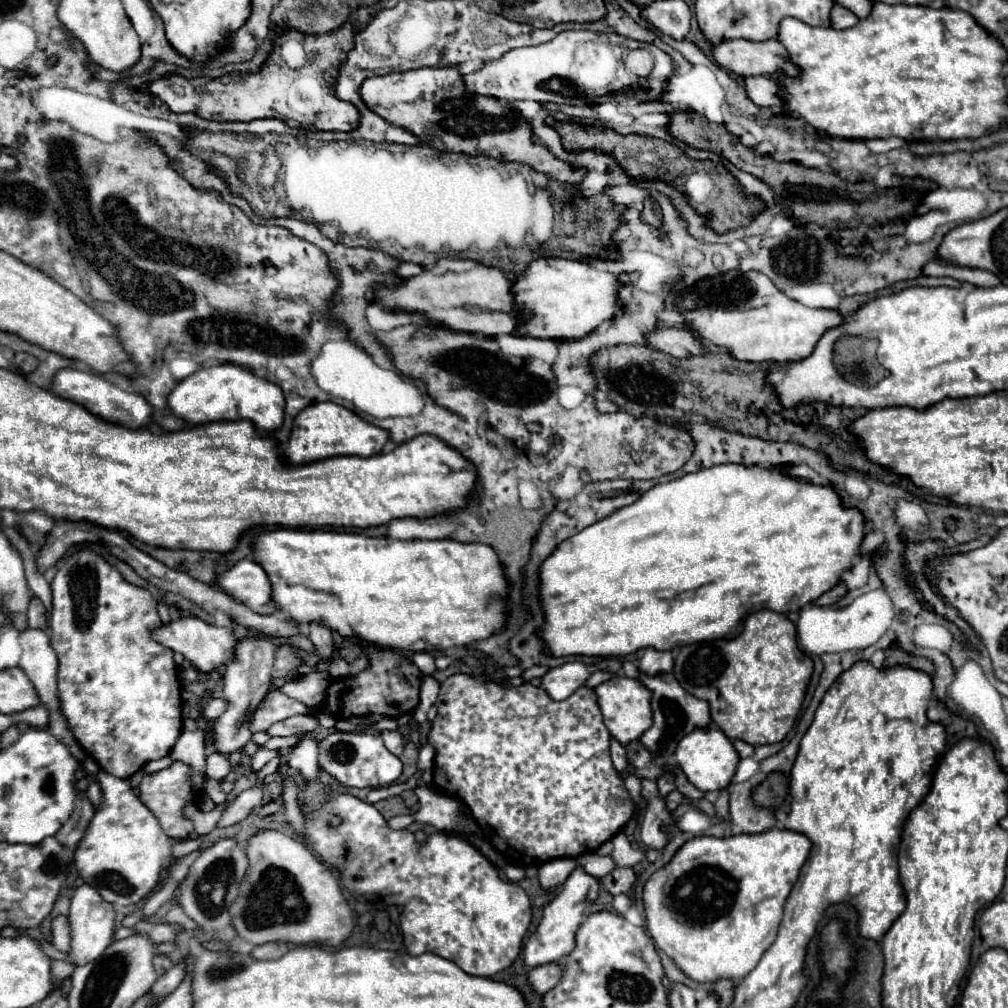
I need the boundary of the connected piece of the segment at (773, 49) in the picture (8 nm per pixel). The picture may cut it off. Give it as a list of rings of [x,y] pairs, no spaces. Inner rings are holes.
[[[724,39],[712,45],[714,61],[734,71],[740,77],[750,75],[772,75],[776,71],[784,71],[786,75],[798,75],[798,67],[788,59],[786,49],[780,41],[760,41],[752,43],[746,39]]]

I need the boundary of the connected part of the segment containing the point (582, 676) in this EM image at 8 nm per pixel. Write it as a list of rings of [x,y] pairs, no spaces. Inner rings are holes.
[[[578,661],[564,663],[564,665],[558,665],[558,667],[550,669],[540,679],[540,687],[554,701],[562,701],[562,699],[570,697],[578,687],[582,687],[584,681],[588,679],[588,675],[590,675],[590,671],[584,663],[578,663]]]

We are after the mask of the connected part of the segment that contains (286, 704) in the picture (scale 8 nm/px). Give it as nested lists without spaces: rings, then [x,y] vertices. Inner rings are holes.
[[[278,689],[276,691],[270,691],[266,695],[266,699],[262,701],[262,705],[256,709],[254,717],[252,717],[252,733],[256,731],[266,731],[272,723],[278,723],[278,721],[284,721],[292,715],[308,715],[308,713],[314,713],[312,709],[304,707],[300,701],[296,699],[290,699],[286,697],[284,693],[280,693]]]

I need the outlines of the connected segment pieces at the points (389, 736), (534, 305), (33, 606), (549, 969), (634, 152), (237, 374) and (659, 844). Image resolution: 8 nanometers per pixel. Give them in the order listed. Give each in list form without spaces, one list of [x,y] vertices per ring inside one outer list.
[[[382,731],[380,737],[382,737],[382,741],[384,741],[384,745],[386,745],[386,749],[388,749],[390,753],[400,755],[400,753],[404,751],[406,741],[404,741],[404,737],[402,737],[400,731]]]
[[[540,257],[516,275],[512,293],[516,293],[516,309],[528,317],[516,335],[538,339],[580,339],[604,321],[612,319],[618,305],[618,289],[622,281],[614,273],[604,273],[588,267],[582,261]]]
[[[32,597],[30,605],[28,605],[28,625],[30,629],[44,629],[46,625],[46,609],[42,605],[42,601],[38,597]]]
[[[558,963],[540,965],[528,971],[528,987],[534,995],[544,995],[548,989],[552,989],[560,981],[560,977],[562,977],[562,971]]]
[[[548,117],[546,119],[546,123],[550,125],[550,127],[554,127],[560,135],[562,135],[562,145],[564,145],[564,149],[566,151],[586,151],[586,149],[594,149],[594,151],[600,151],[600,153],[606,153],[606,155],[610,155],[610,157],[614,157],[616,161],[618,161],[618,165],[622,167],[622,171],[628,175],[628,177],[632,177],[632,179],[636,179],[636,181],[666,181],[668,185],[672,185],[674,189],[678,189],[680,193],[684,193],[686,197],[688,197],[688,193],[686,193],[686,181],[688,181],[688,177],[692,175],[692,173],[698,173],[698,169],[700,171],[704,171],[704,169],[708,169],[708,163],[704,163],[704,161],[692,161],[684,151],[680,151],[676,145],[672,145],[672,143],[666,143],[666,141],[662,141],[662,139],[652,139],[652,137],[644,137],[644,135],[618,135],[618,133],[614,133],[614,131],[610,131],[610,129],[602,129],[602,127],[582,127],[582,125],[578,125],[578,123],[558,123],[556,119],[552,119],[552,117]]]
[[[232,363],[204,367],[196,371],[194,375],[178,381],[178,385],[172,389],[166,401],[176,417],[192,425],[202,425],[202,423],[212,423],[212,421],[248,419],[254,423],[258,433],[272,433],[280,429],[282,419],[284,419],[282,389],[276,383],[256,377],[254,373]]]
[[[642,781],[642,799],[644,799],[644,817],[640,823],[640,839],[646,847],[664,849],[668,835],[662,831],[662,825],[672,825],[672,813],[666,809],[664,799],[658,797],[656,781]]]

